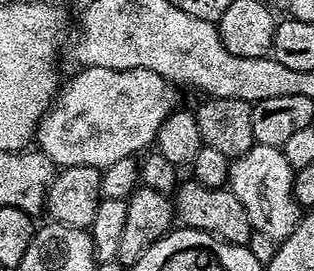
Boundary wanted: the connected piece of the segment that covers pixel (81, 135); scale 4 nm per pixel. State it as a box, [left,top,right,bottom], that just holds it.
[36,66,178,171]

